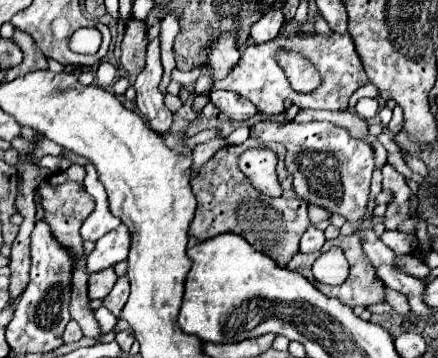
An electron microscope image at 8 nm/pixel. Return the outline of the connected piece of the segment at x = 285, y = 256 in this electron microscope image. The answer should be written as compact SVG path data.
M249 138L247 142L239 146L225 146L215 152L215 156L199 168L199 172L193 176L191 186L197 196L197 212L191 222L189 234L197 240L209 240L221 232L233 232L241 234L253 248L265 252L269 258L273 258L279 266L287 266L287 262L293 258L295 252L299 252L299 240L303 232L311 226L307 218L307 204L301 200L291 184L291 176L285 170L285 164L279 162L277 174L279 182L283 186L281 198L267 198L253 190L253 186L247 182L247 178L237 168L237 160L243 150L249 146L263 146L259 140L253 142Z

